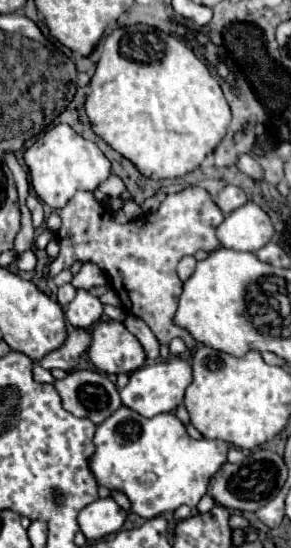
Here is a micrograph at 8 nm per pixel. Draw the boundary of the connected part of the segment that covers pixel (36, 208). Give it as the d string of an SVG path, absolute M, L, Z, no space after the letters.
M29 194L29 198L27 198L27 208L29 208L31 214L33 214L33 226L39 228L41 222L43 222L43 204L39 202L39 198L37 198L35 194Z

